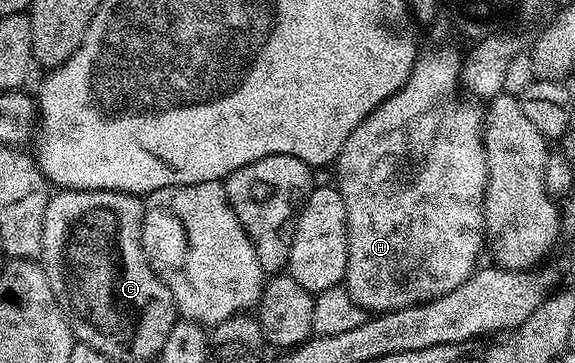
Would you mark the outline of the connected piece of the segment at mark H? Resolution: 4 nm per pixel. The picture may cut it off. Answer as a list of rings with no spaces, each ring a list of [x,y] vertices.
[[[448,46],[417,55],[408,81],[357,126],[334,161],[334,184],[346,202],[348,219],[348,265],[343,283],[368,314],[425,304],[462,286],[476,271],[476,259],[486,248],[485,109],[475,99],[460,97],[462,56],[444,47]]]

